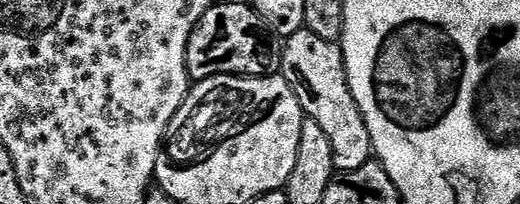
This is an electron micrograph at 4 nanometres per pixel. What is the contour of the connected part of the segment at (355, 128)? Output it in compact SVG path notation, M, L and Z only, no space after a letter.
M299 29L283 42L279 72L286 83L290 83L298 103L304 108L305 118L318 123L318 127L326 131L330 148L334 150L334 167L337 171L358 171L358 167L373 160L370 131L366 131L366 119L358 103L354 103L344 66L344 50L337 42L318 39L318 35L310 30Z

